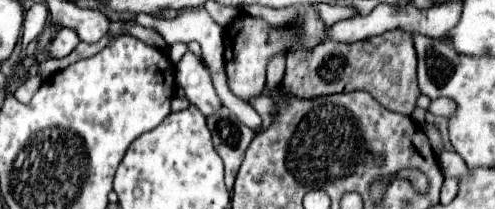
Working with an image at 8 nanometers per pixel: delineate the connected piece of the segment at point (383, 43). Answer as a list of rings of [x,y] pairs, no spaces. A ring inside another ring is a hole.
[[[395,28],[355,44],[337,44],[327,40],[313,52],[293,52],[287,56],[287,72],[279,90],[281,98],[317,98],[337,92],[365,90],[391,112],[411,116],[421,94],[417,88],[417,56],[413,38],[409,32]]]

